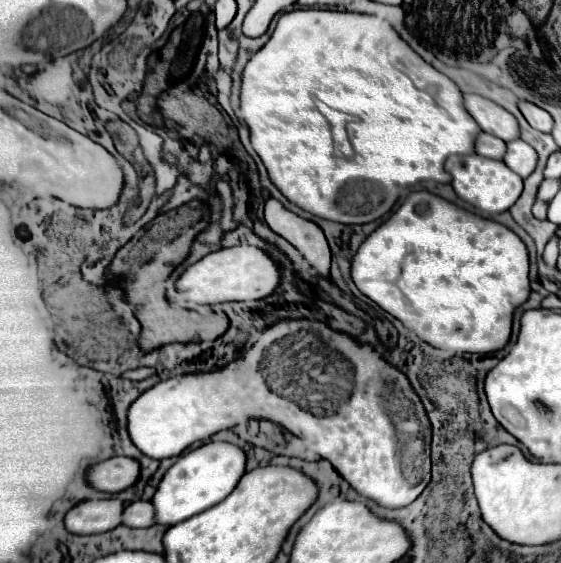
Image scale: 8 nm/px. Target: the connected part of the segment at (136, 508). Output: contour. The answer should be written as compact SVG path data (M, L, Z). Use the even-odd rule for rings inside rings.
M135 501L125 507L123 525L127 527L151 527L155 525L155 509L149 501Z

